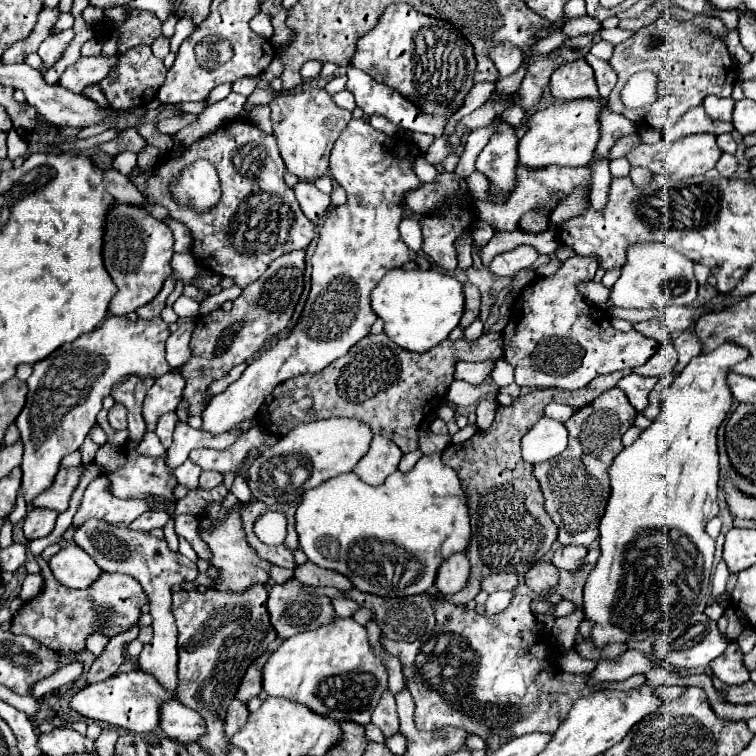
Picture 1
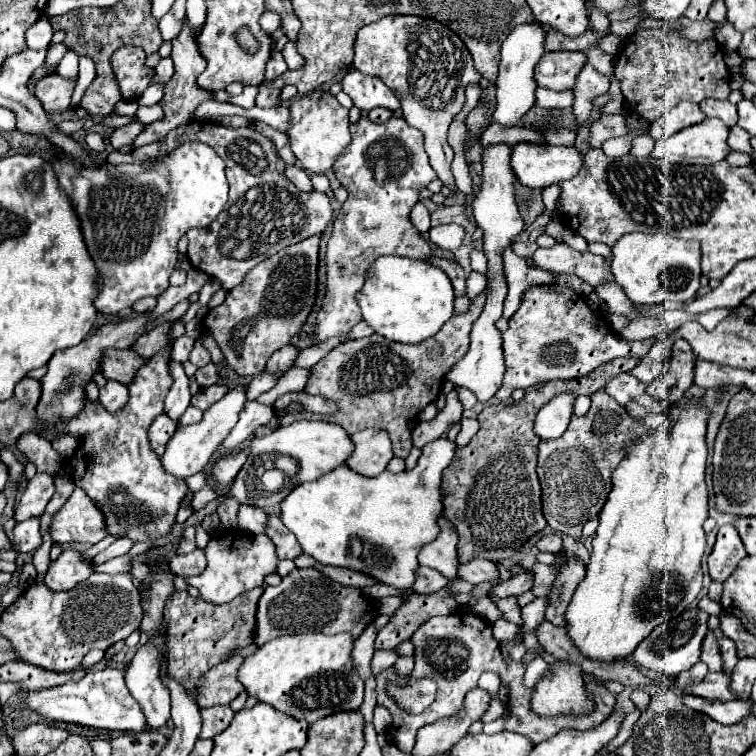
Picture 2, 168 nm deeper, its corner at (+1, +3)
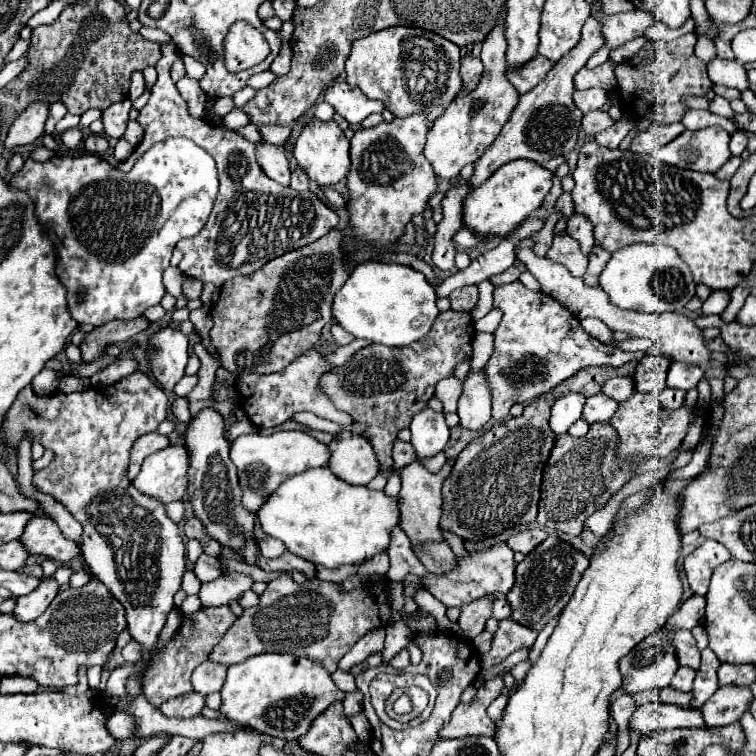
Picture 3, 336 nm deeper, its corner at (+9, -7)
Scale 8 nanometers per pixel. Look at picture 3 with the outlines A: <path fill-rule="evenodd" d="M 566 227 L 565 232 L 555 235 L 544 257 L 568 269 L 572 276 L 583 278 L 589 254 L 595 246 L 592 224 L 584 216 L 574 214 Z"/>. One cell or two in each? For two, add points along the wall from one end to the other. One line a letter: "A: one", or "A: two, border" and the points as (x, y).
A: two, border (565, 233), (569, 234), (578, 243), (580, 251), (587, 258)

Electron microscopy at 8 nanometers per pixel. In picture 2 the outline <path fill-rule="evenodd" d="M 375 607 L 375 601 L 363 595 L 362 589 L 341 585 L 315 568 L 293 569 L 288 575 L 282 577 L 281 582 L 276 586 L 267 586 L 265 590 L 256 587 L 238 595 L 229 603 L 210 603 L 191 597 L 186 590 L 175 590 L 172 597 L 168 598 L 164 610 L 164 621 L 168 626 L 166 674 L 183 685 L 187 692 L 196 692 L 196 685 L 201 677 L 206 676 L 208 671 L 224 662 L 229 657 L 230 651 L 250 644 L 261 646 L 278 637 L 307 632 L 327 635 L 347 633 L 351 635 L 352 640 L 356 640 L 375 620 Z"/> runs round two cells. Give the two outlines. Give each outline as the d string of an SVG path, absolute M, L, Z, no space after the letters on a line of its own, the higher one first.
M296 568L276 586L265 587L257 604L252 645L261 646L278 637L307 632L347 633L356 640L375 620L375 607L375 601L363 595L360 588L341 585L315 568Z
M256 587L238 595L229 603L210 603L193 598L186 590L175 590L168 598L164 621L168 630L166 640L166 674L187 692L196 692L201 677L229 657L230 651L252 644L257 604L264 589Z

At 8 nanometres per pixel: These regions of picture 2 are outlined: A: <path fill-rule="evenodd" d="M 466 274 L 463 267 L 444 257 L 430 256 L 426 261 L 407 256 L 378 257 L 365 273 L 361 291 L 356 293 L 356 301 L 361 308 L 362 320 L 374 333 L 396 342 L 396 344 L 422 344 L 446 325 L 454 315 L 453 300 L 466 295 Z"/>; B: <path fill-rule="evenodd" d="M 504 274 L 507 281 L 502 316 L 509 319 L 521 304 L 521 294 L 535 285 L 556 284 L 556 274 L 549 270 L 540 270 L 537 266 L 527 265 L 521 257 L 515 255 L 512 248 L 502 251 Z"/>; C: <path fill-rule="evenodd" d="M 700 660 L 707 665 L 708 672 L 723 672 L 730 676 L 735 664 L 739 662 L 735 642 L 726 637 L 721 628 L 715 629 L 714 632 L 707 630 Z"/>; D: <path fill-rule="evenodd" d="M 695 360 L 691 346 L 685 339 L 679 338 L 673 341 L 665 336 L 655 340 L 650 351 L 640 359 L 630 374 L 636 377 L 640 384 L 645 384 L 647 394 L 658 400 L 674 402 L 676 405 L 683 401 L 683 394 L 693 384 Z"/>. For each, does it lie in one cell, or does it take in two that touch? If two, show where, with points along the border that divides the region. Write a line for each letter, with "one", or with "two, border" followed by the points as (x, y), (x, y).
A: two, border (425, 261), (436, 265), (446, 275), (450, 280), (452, 291), (456, 295)
B: one
C: two, border (714, 632), (714, 637), (721, 654), (722, 671)
D: two, border (673, 341), (669, 346), (670, 353), (665, 368), (646, 386)

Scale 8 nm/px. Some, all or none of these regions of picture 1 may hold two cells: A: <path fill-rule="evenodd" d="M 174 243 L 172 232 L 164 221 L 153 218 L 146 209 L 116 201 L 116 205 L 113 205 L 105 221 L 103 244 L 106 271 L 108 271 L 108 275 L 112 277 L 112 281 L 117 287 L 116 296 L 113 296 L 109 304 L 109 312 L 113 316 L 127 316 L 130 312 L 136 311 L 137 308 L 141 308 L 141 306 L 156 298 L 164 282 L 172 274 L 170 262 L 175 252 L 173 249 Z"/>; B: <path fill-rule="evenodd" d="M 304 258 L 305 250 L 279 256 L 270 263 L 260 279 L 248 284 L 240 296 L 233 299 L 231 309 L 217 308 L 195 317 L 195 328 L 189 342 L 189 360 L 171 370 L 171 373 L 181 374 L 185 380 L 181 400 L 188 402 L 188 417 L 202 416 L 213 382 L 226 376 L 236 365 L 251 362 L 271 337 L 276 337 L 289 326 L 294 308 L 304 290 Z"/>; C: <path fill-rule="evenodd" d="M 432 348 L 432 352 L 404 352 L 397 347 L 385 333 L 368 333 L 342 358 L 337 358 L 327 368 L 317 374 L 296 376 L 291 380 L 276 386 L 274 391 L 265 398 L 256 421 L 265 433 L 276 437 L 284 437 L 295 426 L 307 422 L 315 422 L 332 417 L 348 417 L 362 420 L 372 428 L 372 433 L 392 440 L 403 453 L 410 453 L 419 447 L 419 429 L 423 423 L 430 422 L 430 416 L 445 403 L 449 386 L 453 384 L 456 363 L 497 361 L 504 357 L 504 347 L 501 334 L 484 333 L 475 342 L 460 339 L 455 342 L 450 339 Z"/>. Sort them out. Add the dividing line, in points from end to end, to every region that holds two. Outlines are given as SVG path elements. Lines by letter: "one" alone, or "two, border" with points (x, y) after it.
A: one
B: one
C: one

